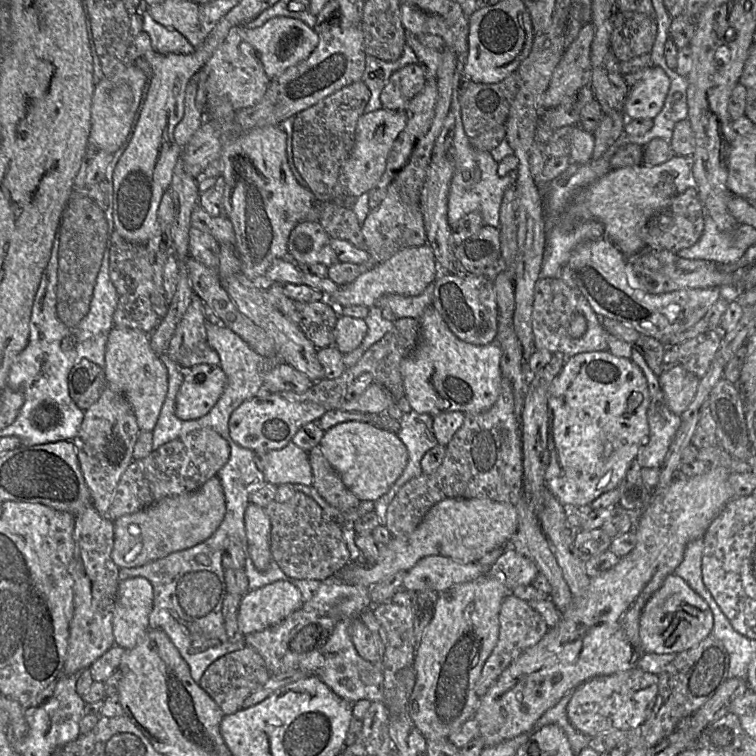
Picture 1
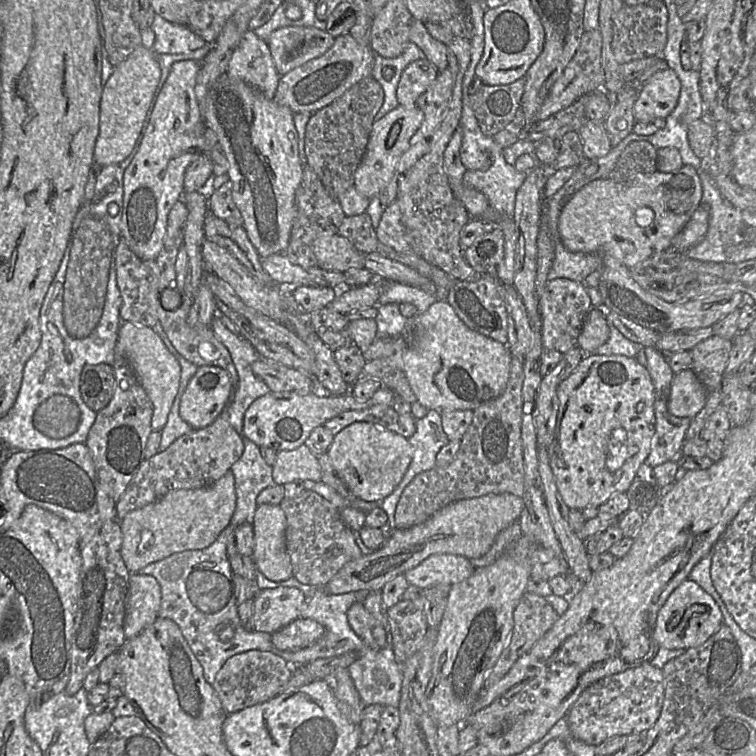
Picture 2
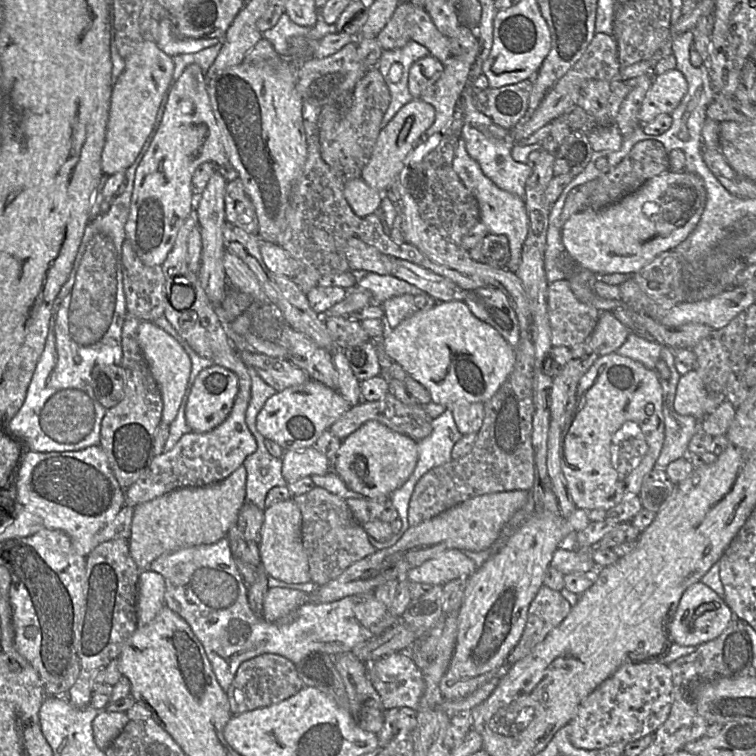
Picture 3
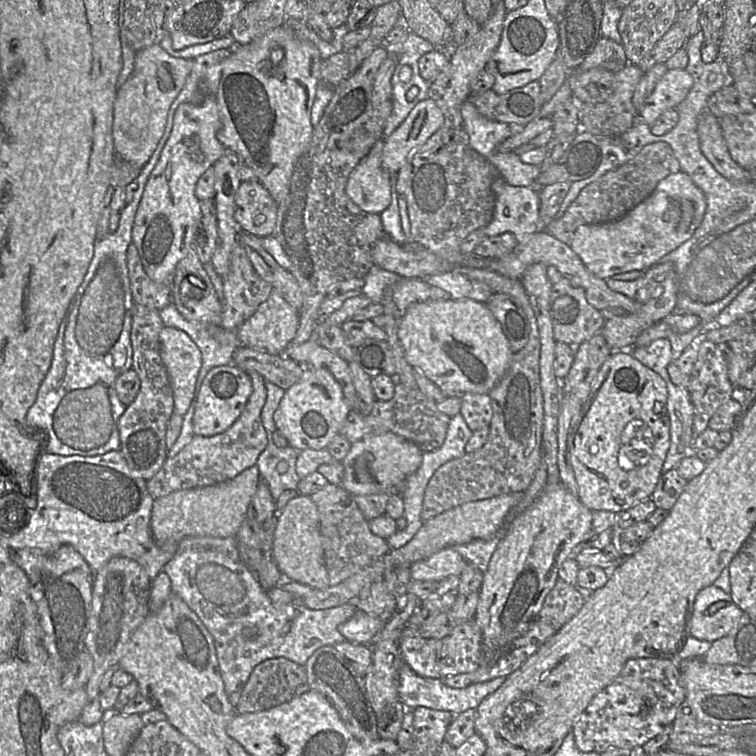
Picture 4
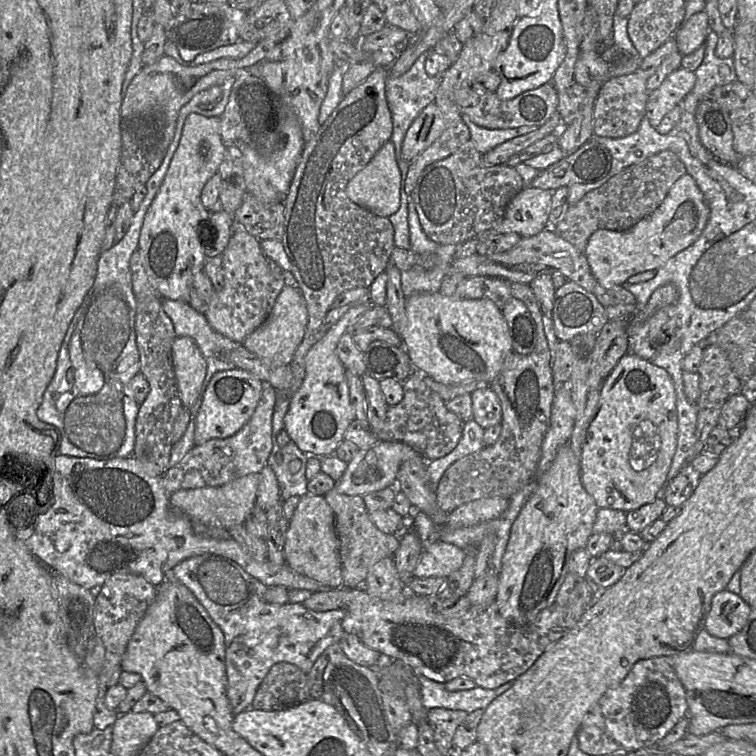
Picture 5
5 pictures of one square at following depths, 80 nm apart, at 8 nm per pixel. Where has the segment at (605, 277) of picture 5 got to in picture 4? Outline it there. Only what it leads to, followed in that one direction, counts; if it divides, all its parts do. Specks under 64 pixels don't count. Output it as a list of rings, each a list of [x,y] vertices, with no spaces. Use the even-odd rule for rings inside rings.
[[[680,171],[661,180],[651,196],[622,218],[580,226],[569,246],[591,273],[604,280],[620,273],[646,271],[694,235],[706,209],[703,191],[688,174]]]

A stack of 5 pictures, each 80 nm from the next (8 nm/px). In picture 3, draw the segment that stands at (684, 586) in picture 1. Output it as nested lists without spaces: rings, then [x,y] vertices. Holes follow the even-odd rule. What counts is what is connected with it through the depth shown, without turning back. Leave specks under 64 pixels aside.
[[[697,582],[683,593],[668,623],[668,633],[674,644],[697,647],[718,637],[733,620],[733,616],[724,599],[707,585]]]

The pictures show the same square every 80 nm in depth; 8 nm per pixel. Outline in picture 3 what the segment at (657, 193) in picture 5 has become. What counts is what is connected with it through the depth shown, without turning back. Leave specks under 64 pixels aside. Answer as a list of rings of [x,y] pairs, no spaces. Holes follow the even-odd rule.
[[[643,140],[636,143],[623,160],[607,174],[571,190],[560,216],[561,231],[574,214],[605,210],[640,189],[651,178],[668,172],[669,168],[669,151],[660,141]]]

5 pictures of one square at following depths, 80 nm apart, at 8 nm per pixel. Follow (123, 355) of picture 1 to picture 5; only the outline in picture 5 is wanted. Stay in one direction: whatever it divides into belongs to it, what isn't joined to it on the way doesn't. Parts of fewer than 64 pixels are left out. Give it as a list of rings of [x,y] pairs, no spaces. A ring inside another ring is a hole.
[[[177,336],[172,346],[172,363],[183,408],[195,404],[207,373],[207,363],[188,336]]]

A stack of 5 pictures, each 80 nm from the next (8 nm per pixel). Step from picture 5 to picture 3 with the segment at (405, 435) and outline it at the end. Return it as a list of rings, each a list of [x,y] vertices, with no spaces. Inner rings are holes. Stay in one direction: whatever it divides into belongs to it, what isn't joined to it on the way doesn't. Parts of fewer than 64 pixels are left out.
[[[387,393],[385,398],[381,400],[364,401],[352,406],[352,408],[345,412],[329,430],[335,436],[343,440],[367,421],[377,421],[389,429],[406,435],[418,442],[431,434],[433,430],[431,425],[432,419],[433,418],[425,412],[421,404],[404,404],[392,394]]]

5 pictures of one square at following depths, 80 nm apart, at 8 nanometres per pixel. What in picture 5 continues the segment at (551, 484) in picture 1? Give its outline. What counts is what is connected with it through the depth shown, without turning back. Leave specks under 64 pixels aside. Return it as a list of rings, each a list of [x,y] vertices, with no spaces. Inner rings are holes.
[[[628,352],[600,388],[599,401],[586,427],[580,450],[580,477],[599,508],[630,512],[661,496],[677,446],[678,418],[673,381],[666,370]]]

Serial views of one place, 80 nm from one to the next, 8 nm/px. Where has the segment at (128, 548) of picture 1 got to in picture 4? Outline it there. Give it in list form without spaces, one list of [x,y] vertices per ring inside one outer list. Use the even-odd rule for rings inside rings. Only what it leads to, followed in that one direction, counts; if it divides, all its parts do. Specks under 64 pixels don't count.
[[[253,466],[235,478],[201,488],[179,490],[154,500],[150,528],[158,545],[179,543],[186,537],[227,538],[235,536],[260,482],[259,468]]]

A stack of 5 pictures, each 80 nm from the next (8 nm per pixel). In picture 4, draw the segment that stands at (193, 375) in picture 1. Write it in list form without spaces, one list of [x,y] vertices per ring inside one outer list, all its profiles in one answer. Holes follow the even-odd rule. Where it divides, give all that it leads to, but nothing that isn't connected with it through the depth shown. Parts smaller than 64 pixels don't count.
[[[234,364],[212,368],[203,380],[192,418],[193,433],[211,437],[223,433],[239,418],[253,391],[250,376]]]

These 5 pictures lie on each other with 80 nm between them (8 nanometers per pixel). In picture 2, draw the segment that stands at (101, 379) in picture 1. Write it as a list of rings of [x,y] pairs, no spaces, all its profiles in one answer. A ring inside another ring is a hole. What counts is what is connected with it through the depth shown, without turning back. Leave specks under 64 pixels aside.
[[[88,364],[80,375],[80,393],[86,405],[94,411],[103,409],[115,391],[115,368],[111,364]]]

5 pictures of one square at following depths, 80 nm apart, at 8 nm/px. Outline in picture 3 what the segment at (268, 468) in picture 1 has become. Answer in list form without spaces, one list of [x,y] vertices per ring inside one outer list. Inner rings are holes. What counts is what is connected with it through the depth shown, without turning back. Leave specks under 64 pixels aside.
[[[314,447],[287,450],[282,457],[281,472],[284,479],[292,483],[307,476],[326,475],[331,472],[331,462]]]

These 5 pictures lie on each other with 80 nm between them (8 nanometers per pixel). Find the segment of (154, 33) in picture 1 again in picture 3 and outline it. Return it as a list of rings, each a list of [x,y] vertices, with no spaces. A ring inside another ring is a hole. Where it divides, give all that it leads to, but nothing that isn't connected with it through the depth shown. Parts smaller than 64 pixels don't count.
[[[171,17],[159,21],[159,36],[156,44],[160,50],[171,57],[196,53],[222,43],[223,39],[178,38],[173,30]]]

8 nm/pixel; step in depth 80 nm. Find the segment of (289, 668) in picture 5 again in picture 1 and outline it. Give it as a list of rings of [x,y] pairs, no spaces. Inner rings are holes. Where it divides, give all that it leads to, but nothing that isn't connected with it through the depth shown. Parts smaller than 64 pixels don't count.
[[[251,647],[230,652],[215,660],[203,673],[199,686],[216,702],[224,715],[244,709],[244,701],[271,678],[261,655]]]

